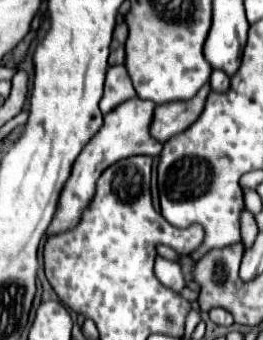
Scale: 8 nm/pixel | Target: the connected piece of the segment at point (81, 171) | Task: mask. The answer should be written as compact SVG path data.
M137 98L127 100L125 104L117 106L113 112L105 114L105 122L103 122L103 128L97 132L97 138L93 138L87 144L87 148L81 152L81 156L73 164L73 172L61 192L59 212L47 230L47 238L63 234L63 232L71 230L73 226L77 226L77 220L81 220L85 208L91 204L91 200L95 196L95 186L97 186L97 180L103 174L103 170L107 170L111 164L125 160L129 156L157 156L161 152L163 144L157 144L149 136L151 118L153 118L153 104L149 104L149 100L137 100Z

